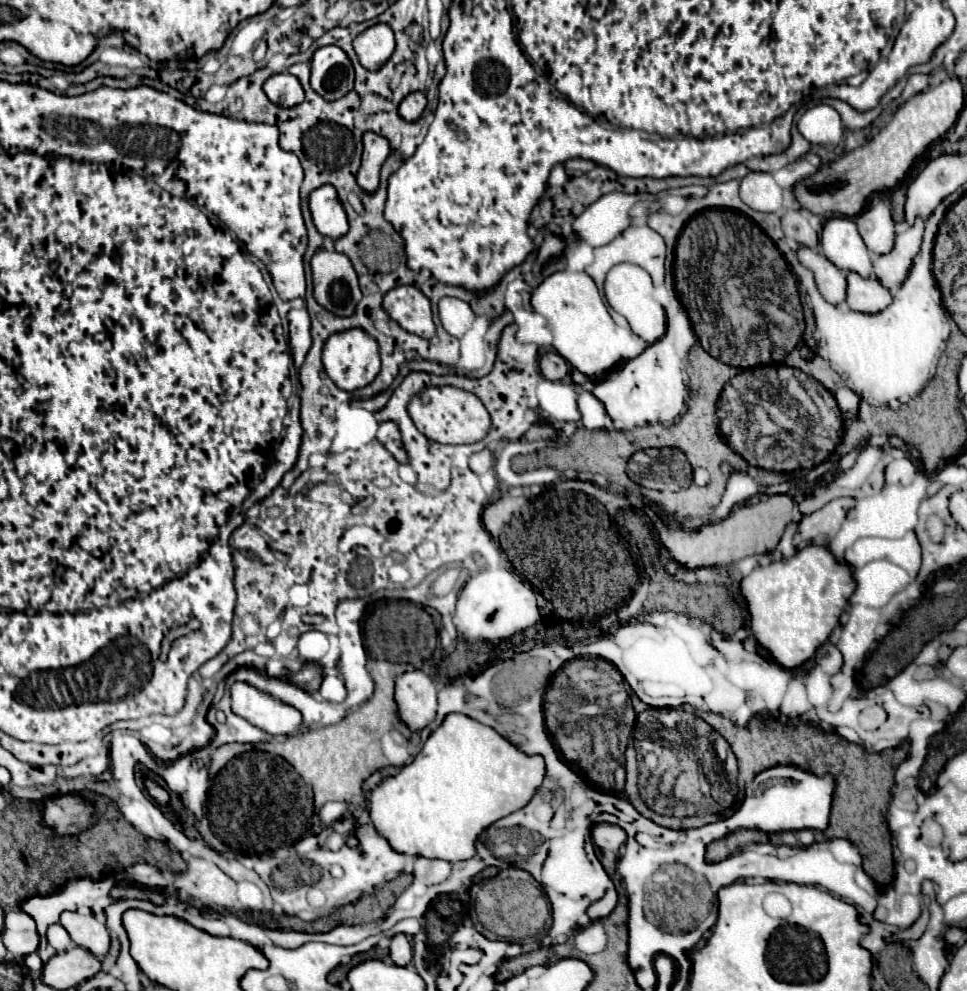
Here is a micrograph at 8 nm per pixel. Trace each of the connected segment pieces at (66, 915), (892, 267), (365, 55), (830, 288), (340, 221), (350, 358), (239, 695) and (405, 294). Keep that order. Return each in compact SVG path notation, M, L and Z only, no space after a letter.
M63 912L59 924L69 932L71 940L77 946L89 948L97 958L103 958L109 950L109 932L89 912Z
M917 216L913 226L907 226L903 232L897 234L895 246L891 252L881 254L875 262L875 276L891 288L893 284L899 284L907 278L907 272L911 268L911 258L919 252L921 246L921 236L923 236L923 218Z
M375 24L357 36L353 40L353 46L361 66L369 70L377 70L393 54L395 48L393 30L389 28L389 24Z
M799 246L797 250L797 258L801 260L801 264L805 264L805 268L813 270L819 292L825 296L827 302L831 304L841 304L845 302L845 272L839 270L833 262L829 262L825 258L825 254L811 250L807 246Z
M323 184L311 192L309 208L315 226L323 236L335 240L337 236L343 236L349 230L347 214L337 196L337 190L331 184Z
M349 328L343 332L335 332L327 338L323 346L323 368L341 390L353 392L357 388L363 388L377 376L379 366L381 366L379 344L363 328Z
M235 682L231 686L231 710L273 736L297 732L303 724L303 716L297 708L247 682Z
M403 284L389 290L383 298L385 312L407 332L421 338L433 338L435 326L431 320L429 298L413 284Z

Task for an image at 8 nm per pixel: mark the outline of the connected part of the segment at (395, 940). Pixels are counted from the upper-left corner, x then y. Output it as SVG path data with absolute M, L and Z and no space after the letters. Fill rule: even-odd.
M395 934L391 938L389 950L391 950L391 958L393 958L393 962L397 966L411 964L411 960L413 960L413 948L411 948L411 942L409 942L409 938L405 934Z

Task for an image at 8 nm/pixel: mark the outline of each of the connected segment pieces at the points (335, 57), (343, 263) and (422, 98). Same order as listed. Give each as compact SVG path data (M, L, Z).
M323 46L311 58L311 88L325 100L343 98L353 90L353 64L339 46Z
M319 248L311 260L315 300L337 316L351 316L361 300L357 272L351 260L337 250Z
M417 90L417 92L411 92L403 98L403 102L399 106L399 114L407 122L415 122L423 114L425 106L427 106L427 96L425 96L425 92Z

